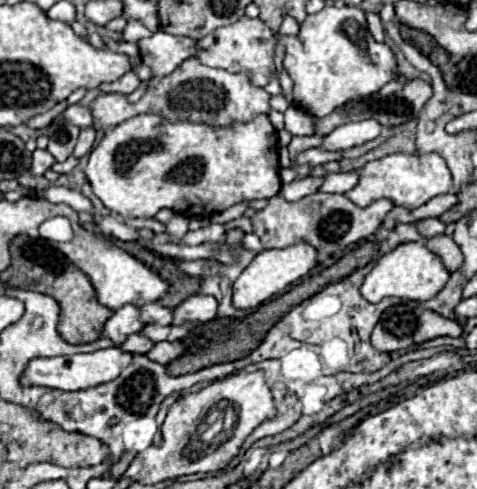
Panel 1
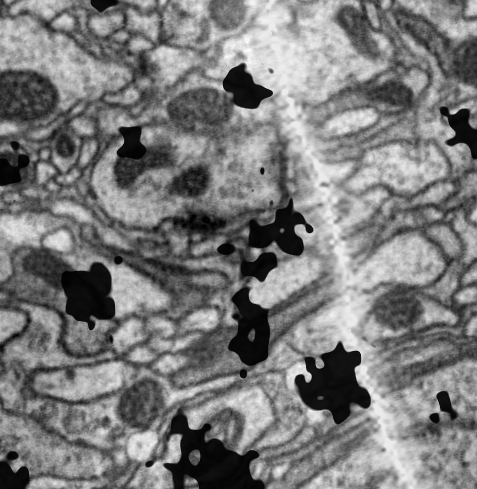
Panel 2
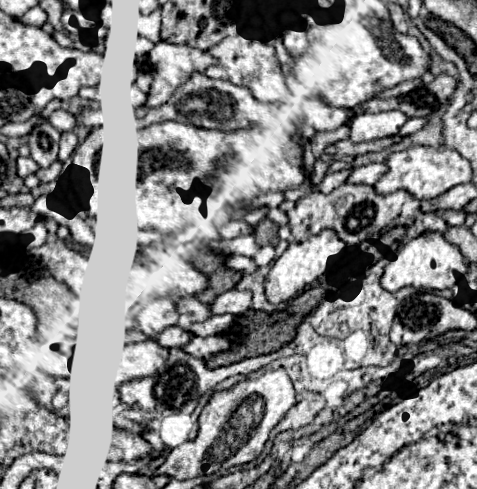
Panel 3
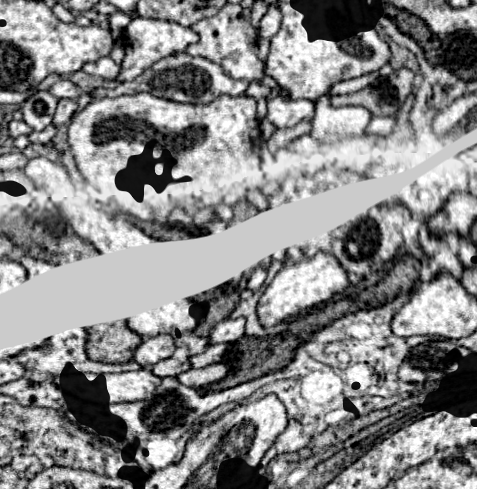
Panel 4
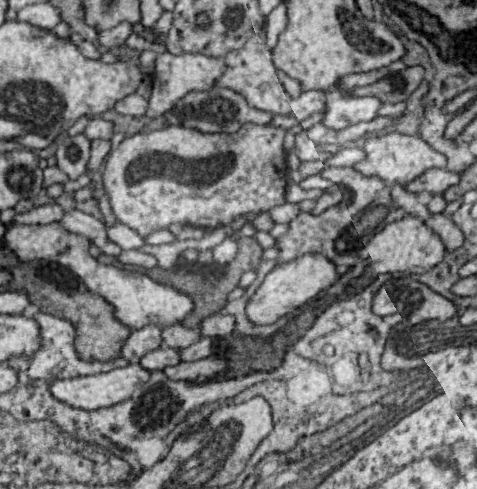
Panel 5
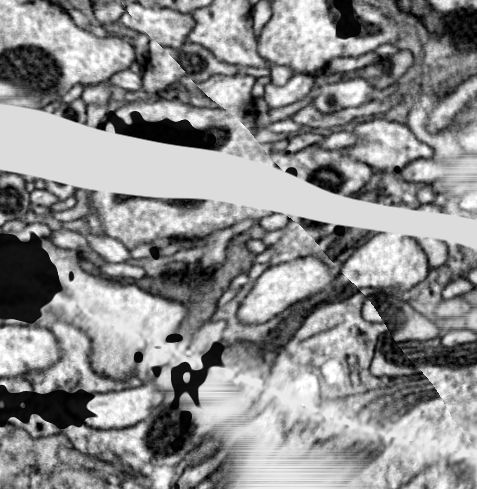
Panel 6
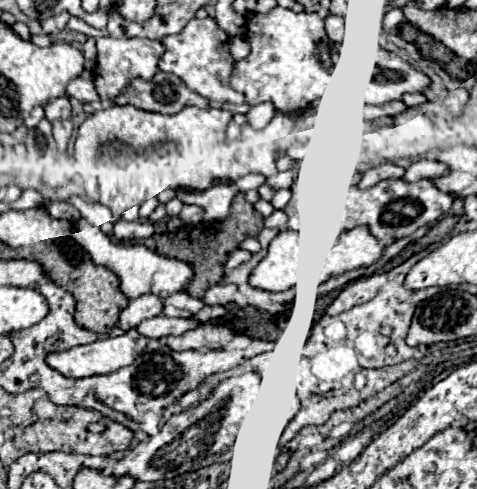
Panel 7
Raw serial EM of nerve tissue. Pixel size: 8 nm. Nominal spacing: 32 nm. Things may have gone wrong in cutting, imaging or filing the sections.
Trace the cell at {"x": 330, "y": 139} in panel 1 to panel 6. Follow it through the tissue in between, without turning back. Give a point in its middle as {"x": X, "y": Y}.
{"x": 352, "y": 93}

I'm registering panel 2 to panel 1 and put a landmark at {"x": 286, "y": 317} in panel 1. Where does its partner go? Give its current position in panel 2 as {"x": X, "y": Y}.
{"x": 289, "y": 329}

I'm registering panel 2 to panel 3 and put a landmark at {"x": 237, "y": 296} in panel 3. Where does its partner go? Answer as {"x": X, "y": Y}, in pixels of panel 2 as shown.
{"x": 209, "y": 313}

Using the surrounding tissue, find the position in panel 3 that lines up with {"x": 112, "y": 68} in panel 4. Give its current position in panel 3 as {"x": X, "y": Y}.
{"x": 139, "y": 96}

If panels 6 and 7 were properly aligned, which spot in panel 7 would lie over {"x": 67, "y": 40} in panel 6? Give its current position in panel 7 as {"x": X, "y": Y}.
{"x": 15, "y": 56}

